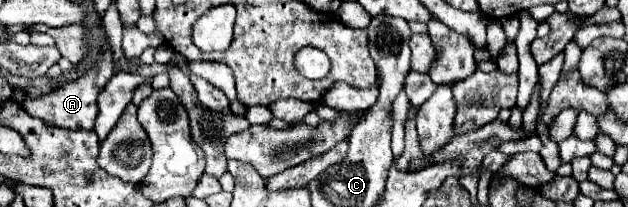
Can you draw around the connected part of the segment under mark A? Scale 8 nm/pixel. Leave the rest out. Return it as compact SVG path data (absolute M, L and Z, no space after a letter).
M106 38L106 44L102 46L102 50L98 52L96 62L76 80L66 80L60 86L52 88L48 94L42 94L38 98L26 98L24 100L24 108L28 114L38 116L42 120L46 120L48 124L60 126L60 128L70 128L70 130L92 130L94 128L94 120L98 114L98 106L96 106L96 98L98 94L104 90L106 82L110 80L114 70L114 60L112 60L112 46Z

